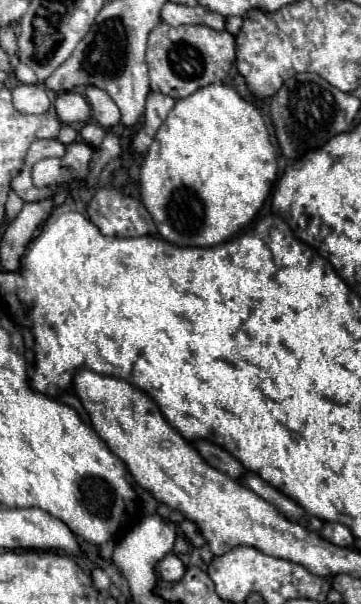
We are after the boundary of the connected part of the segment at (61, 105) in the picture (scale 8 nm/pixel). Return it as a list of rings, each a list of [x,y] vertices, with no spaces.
[[[68,90],[68,92],[58,92],[54,100],[54,108],[58,118],[64,124],[76,124],[76,122],[86,122],[90,118],[90,104],[84,100],[82,94]]]

